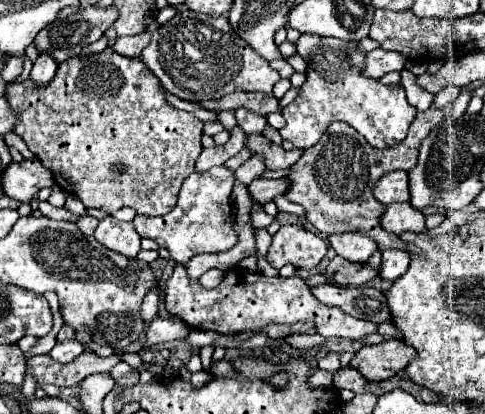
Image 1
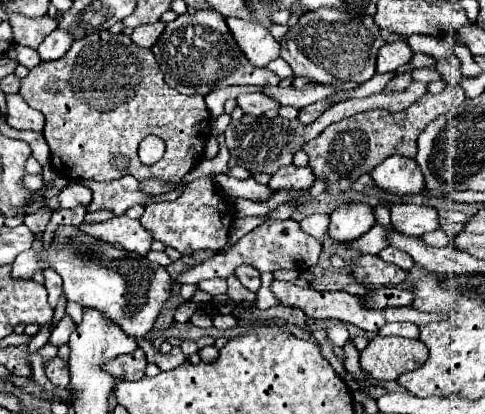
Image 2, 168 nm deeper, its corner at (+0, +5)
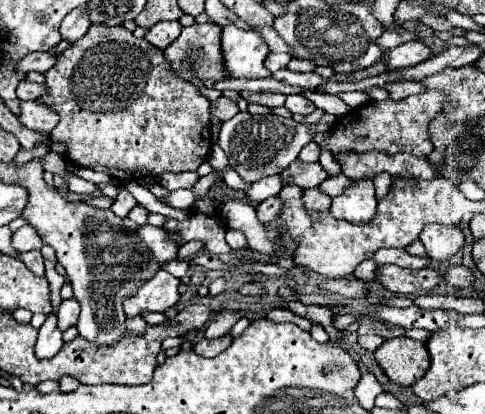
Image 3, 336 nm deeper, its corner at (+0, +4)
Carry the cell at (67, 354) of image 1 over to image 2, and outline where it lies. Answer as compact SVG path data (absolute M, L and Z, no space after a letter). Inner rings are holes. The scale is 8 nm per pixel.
M64 316L64 318L60 320L60 324L52 330L52 334L50 334L50 344L58 346L58 348L64 346L64 344L68 344L72 330L76 330L76 324L74 324L68 316Z

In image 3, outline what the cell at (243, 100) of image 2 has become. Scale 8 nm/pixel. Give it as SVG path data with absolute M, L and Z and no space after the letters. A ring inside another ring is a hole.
M242 91L240 95L248 103L258 103L258 105L266 105L266 107L280 107L286 99L286 95L282 95L282 93L248 93L248 91Z

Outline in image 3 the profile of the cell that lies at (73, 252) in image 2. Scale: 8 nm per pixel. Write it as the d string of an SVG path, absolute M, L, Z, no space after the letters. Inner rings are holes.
M158 271L154 279L146 281L134 297L124 301L125 314L128 317L134 317L134 315L140 315L142 309L164 311L168 307L174 307L180 299L178 285L180 285L180 279L176 279L166 271Z

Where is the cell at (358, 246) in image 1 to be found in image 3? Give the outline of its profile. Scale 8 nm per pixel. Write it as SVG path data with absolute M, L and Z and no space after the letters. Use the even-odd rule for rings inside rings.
M372 179L352 181L352 185L346 187L342 195L332 199L330 213L352 223L368 223L376 213L376 193Z

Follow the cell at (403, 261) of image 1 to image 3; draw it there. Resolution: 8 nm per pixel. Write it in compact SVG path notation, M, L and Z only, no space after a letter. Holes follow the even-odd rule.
M380 249L376 251L374 261L378 265L398 265L406 269L424 269L430 265L430 257L416 257L404 249Z

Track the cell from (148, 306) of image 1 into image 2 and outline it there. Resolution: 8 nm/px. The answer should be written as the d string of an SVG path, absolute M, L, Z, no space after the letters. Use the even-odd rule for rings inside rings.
M266 220L252 232L248 232L240 242L236 242L226 254L214 254L206 262L200 262L186 272L182 272L176 280L173 280L172 286L178 287L184 282L198 284L204 278L228 278L234 274L234 270L240 264L250 264L256 270L280 270L280 268L294 268L294 270L308 270L318 264L318 258L322 254L322 242L310 236L300 228L296 220Z

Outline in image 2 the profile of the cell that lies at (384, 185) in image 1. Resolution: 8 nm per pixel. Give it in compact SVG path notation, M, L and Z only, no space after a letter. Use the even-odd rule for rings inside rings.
M390 156L382 164L378 164L370 176L376 186L386 192L404 196L404 194L420 194L424 190L424 176L412 158Z

